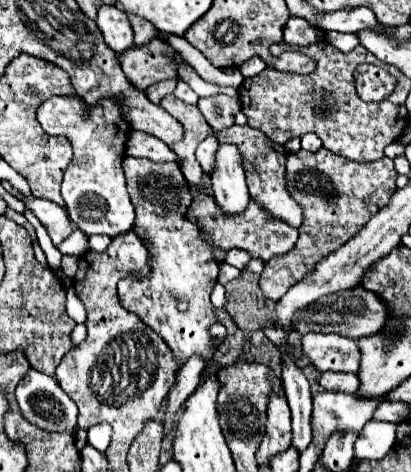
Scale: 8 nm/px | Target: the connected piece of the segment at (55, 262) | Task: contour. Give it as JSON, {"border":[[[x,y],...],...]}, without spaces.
{"border":[[[26,211],[26,215],[24,215],[28,221],[34,227],[38,242],[42,250],[45,252],[48,263],[53,269],[60,269],[61,266],[61,252],[53,245],[46,229],[42,225],[40,225],[40,221],[36,219],[36,217],[32,217],[32,213],[30,211]]]}

